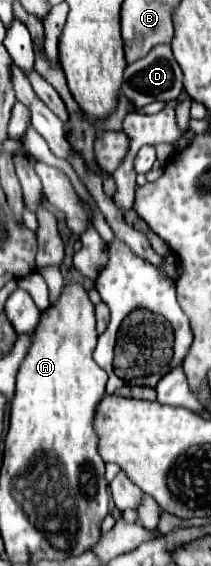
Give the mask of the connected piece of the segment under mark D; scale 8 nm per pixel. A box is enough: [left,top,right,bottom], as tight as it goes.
[121,44,183,108]

